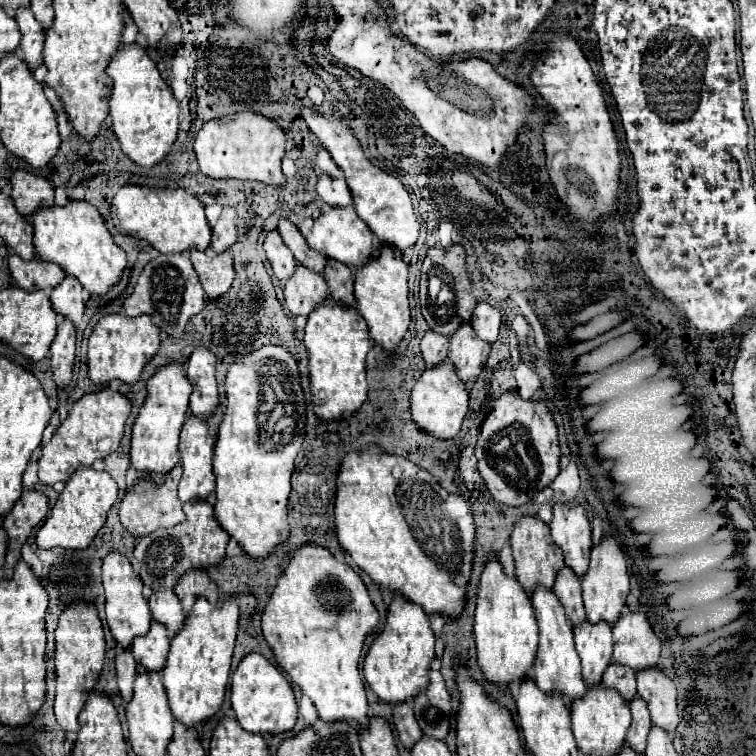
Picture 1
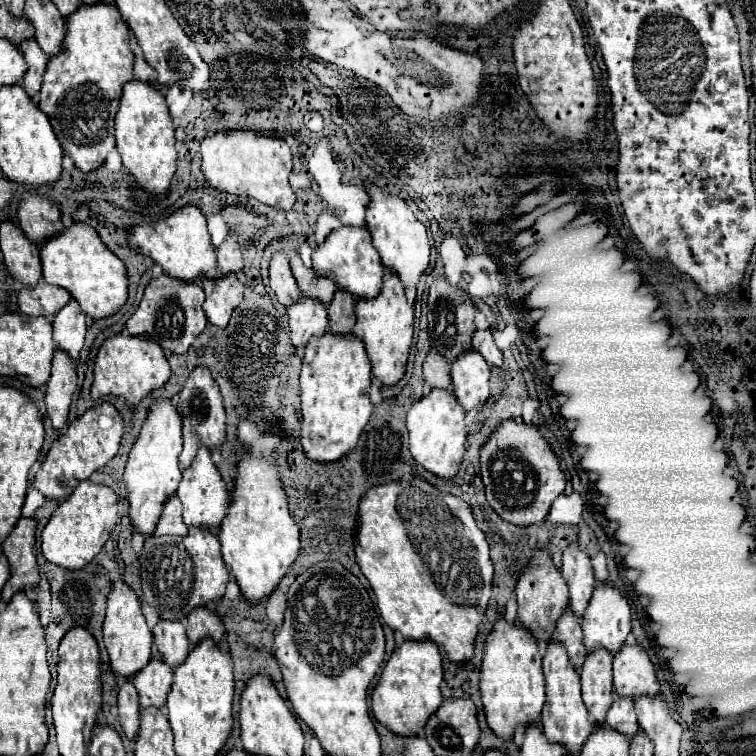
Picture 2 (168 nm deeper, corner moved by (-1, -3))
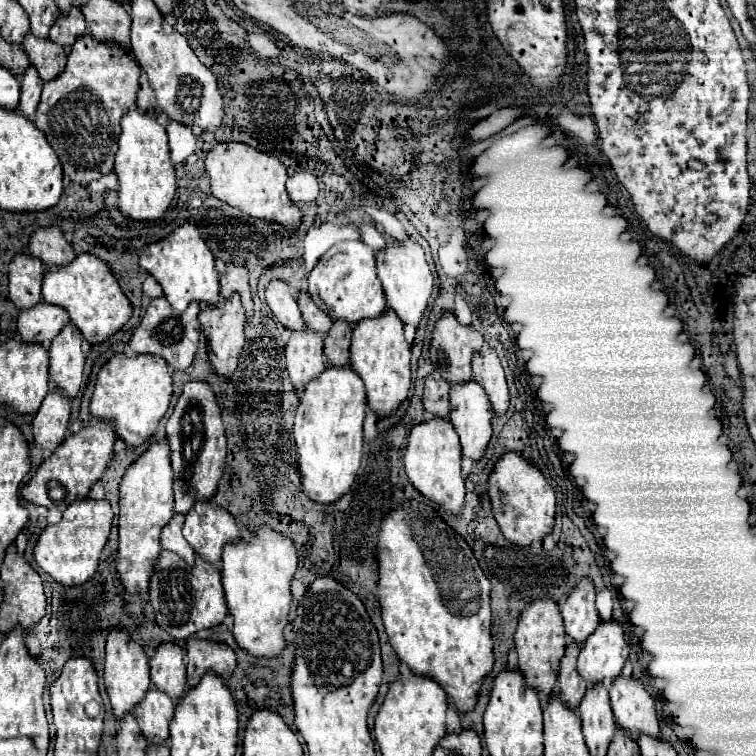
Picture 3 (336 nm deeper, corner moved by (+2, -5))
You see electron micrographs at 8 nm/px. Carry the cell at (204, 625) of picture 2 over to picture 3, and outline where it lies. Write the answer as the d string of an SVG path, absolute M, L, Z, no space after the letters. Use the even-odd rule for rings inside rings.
M198 634L184 640L186 646L186 662L188 662L188 686L196 686L200 682L200 676L208 670L216 674L232 674L236 666L234 650L226 644L218 644L214 640L204 640Z

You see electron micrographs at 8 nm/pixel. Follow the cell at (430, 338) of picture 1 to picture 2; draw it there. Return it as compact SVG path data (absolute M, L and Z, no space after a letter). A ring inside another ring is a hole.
M431 352L423 364L423 376L425 382L431 388L441 388L441 390L449 390L451 388L451 364L445 358L439 358L439 354Z

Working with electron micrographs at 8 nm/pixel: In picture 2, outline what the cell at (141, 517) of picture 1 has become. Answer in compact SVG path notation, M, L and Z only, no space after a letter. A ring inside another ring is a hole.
M171 496L163 508L155 536L187 536L187 526L183 524L181 512L183 512L183 508L181 508L179 498Z

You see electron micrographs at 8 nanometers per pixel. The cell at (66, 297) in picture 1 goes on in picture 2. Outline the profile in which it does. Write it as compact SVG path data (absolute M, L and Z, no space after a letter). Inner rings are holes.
M71 300L53 318L53 340L59 350L69 354L71 360L79 360L83 340L87 332L87 316L79 310L79 304Z

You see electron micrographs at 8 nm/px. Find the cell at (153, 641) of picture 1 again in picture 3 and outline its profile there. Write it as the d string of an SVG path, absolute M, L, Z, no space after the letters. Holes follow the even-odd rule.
M150 688L148 696L134 708L134 718L148 744L160 744L168 740L168 722L172 718L176 702L164 696L158 688Z

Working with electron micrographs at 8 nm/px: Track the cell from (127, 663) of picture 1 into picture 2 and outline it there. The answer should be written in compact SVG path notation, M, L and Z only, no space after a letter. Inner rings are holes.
M123 682L119 688L119 722L129 740L139 732L139 696L133 682Z

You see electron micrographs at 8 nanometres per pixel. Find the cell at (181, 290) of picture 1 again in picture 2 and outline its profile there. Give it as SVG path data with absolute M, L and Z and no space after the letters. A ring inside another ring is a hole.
M167 274L155 278L147 288L145 288L145 294L143 294L143 300L137 308L137 312L131 316L131 320L127 322L127 332L131 336L149 336L153 338L163 350L171 352L171 354L185 354L189 350L189 346L193 344L193 340L203 332L205 324L207 324L207 318L203 314L203 304L205 300L205 294L203 294L203 288L197 286L197 284L183 284L179 280L171 280Z

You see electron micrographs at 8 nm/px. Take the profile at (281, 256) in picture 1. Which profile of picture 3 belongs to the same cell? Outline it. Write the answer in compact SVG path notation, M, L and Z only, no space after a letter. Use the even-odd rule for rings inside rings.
M276 278L266 286L266 302L280 324L284 324L286 328L294 328L294 330L304 328L304 320L298 310L296 298L292 296L286 280Z

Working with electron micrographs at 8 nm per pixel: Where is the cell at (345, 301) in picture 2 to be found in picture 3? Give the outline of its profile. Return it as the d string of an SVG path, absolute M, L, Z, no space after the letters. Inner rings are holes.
M334 320L332 328L328 330L328 336L324 336L324 354L328 358L328 364L334 366L348 364L350 338L352 338L350 324L344 324L344 320Z

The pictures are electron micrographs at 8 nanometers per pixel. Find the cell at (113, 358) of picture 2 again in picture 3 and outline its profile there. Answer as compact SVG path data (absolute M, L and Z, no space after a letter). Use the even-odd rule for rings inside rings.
M112 354L96 378L90 412L96 418L112 420L118 426L120 438L128 446L140 446L158 428L158 420L166 414L172 398L172 378L168 362L152 354Z

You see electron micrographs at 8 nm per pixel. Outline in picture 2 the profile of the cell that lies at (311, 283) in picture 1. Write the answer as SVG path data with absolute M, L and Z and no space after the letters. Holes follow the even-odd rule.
M299 298L291 310L287 310L289 328L291 328L291 344L293 348L305 348L311 338L319 338L327 332L327 308L319 306L319 302L311 302L311 298Z

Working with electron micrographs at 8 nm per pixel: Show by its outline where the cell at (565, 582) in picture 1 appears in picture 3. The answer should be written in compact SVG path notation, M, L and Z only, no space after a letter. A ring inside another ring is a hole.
M572 642L566 646L566 652L560 660L560 676L558 676L558 686L560 686L560 698L576 708L588 688L588 684L584 684L584 678L578 674L576 670L576 658L578 658L578 644Z

